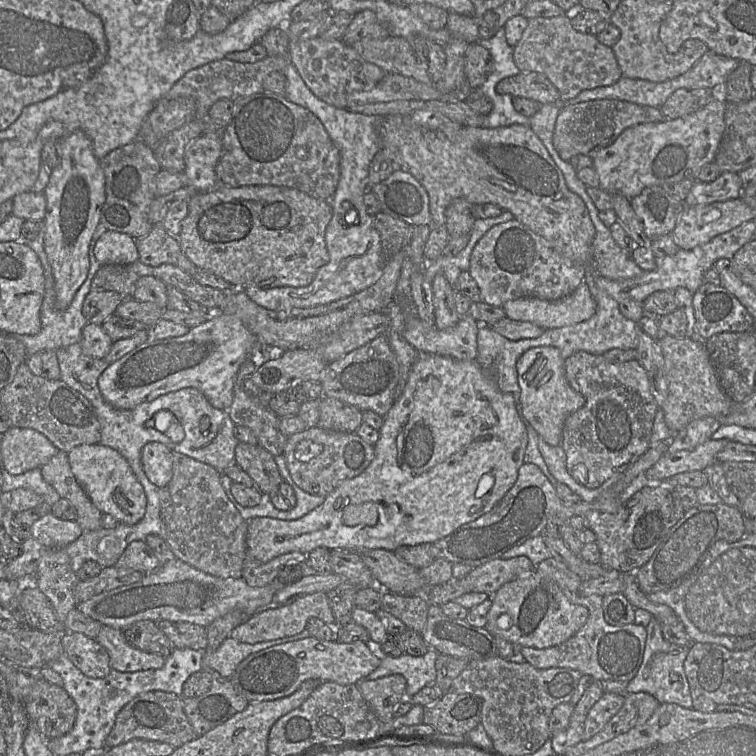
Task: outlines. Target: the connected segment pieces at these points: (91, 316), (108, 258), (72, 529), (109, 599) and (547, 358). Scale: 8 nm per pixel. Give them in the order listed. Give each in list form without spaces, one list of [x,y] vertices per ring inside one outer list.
[[[90,291],[82,305],[88,323],[101,325],[113,315],[124,297],[115,291]]]
[[[107,230],[96,242],[96,259],[102,264],[129,264],[139,259],[136,240],[126,233]]]
[[[53,514],[39,518],[30,526],[30,531],[45,548],[65,548],[83,533],[76,521],[61,520]]]
[[[168,556],[156,570],[145,574],[141,581],[100,593],[78,603],[76,609],[103,625],[120,630],[142,620],[188,622],[206,628],[217,618],[234,609],[245,612],[247,617],[253,616],[258,608],[270,603],[273,596],[286,585],[288,584],[276,578],[266,586],[250,587],[242,577],[214,577],[176,557]]]
[[[538,346],[524,352],[516,363],[522,415],[547,444],[561,446],[566,418],[585,404],[584,397],[569,385],[564,372],[564,359],[552,346]]]

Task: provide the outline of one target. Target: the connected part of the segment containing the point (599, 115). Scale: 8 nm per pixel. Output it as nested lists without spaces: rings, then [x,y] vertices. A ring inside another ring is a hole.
[[[596,99],[565,105],[561,107],[556,120],[553,144],[564,161],[570,162],[572,157],[580,154],[593,159],[597,151],[612,144],[625,129],[664,119],[660,108],[617,99]]]

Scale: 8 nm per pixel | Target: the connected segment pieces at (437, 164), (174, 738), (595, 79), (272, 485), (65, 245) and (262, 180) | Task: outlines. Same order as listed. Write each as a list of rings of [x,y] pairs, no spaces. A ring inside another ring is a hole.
[[[393,115],[384,116],[381,124],[379,125],[379,136],[381,139],[381,149],[392,159],[396,167],[400,170],[410,173],[415,177],[425,188],[429,196],[429,211],[432,219],[433,227],[444,226],[445,224],[445,211],[447,206],[454,199],[464,199],[471,204],[486,204],[491,203],[499,206],[504,211],[511,212],[515,219],[533,231],[535,234],[543,238],[553,249],[555,249],[564,259],[576,264],[588,267],[593,261],[593,240],[595,237],[595,227],[591,221],[588,209],[583,200],[574,192],[570,191],[566,185],[563,173],[553,161],[546,147],[541,140],[533,132],[528,125],[511,125],[507,127],[498,128],[485,128],[485,127],[467,127],[462,126],[455,134],[446,135],[441,131],[433,131],[426,128],[421,128],[412,123],[410,115]]]
[[[149,691],[136,696],[117,714],[105,747],[112,748],[137,738],[167,743],[174,748],[195,739],[196,735],[184,712],[183,697],[164,691]]]
[[[570,15],[529,19],[513,57],[521,72],[544,74],[558,89],[560,101],[575,98],[584,90],[612,85],[623,76],[612,47],[602,44],[595,35],[576,31]]]
[[[239,442],[235,448],[235,464],[250,476],[261,493],[277,493],[283,479],[274,457],[260,444]]]
[[[76,130],[59,140],[60,164],[51,170],[45,188],[46,211],[44,249],[54,277],[56,308],[65,310],[87,278],[89,249],[93,234],[100,224],[101,208],[105,202],[105,175],[100,160],[93,152],[91,139]]]
[[[263,91],[233,101],[232,119],[222,137],[222,152],[215,172],[222,186],[289,187],[314,198],[330,200],[340,178],[340,153],[313,113],[284,96]]]

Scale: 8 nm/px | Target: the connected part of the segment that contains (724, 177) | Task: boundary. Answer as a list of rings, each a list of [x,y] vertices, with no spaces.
[[[721,172],[712,182],[695,180],[683,201],[685,206],[705,205],[740,198],[743,191],[739,174]]]

